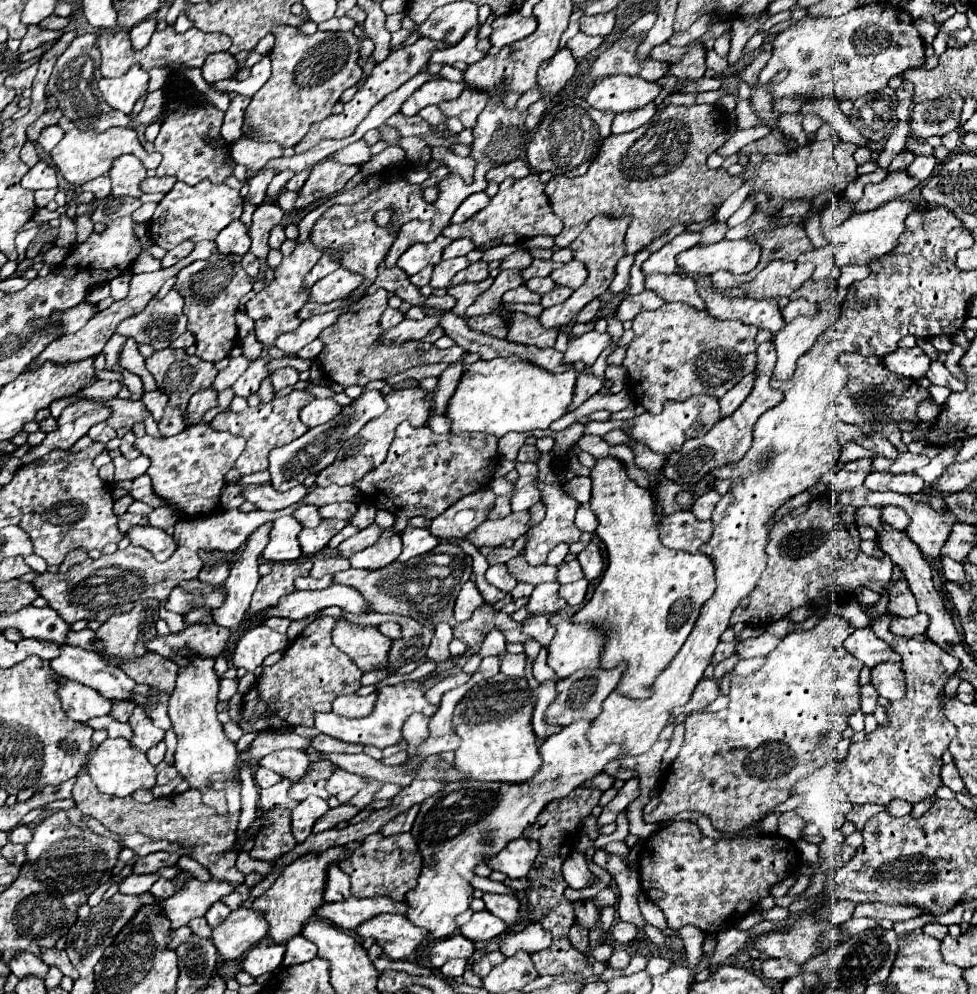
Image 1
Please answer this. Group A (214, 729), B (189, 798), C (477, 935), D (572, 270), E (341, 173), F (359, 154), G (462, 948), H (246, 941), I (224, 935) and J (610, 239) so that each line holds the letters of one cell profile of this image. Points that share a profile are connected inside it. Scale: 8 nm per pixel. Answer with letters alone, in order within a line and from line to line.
A
B
C
D
E
F
G
H I
J

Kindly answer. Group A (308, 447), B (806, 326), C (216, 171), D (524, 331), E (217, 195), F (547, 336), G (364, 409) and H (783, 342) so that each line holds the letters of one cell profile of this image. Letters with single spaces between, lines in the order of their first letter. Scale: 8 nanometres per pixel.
A G
B H
C
D F
E

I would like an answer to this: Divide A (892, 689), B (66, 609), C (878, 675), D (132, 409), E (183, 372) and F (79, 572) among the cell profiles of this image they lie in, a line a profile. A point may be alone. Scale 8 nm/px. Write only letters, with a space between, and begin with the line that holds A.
A C
B F
D
E

